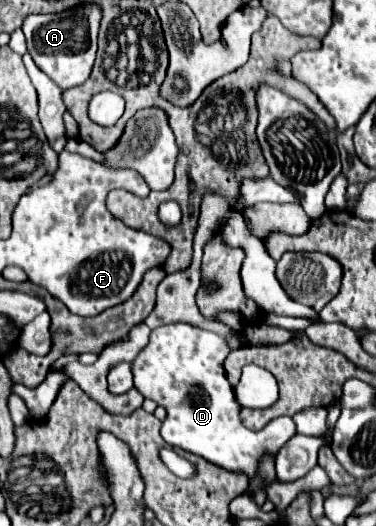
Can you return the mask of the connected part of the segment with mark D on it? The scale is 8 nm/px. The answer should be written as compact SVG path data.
M170 324L152 330L150 344L132 362L132 374L134 386L142 396L152 398L158 406L168 410L162 424L162 438L170 446L202 456L230 472L246 474L248 482L252 482L258 476L262 458L276 456L296 434L296 426L290 416L274 418L262 430L250 430L242 424L242 406L224 372L224 358L230 350L226 336L190 324Z

